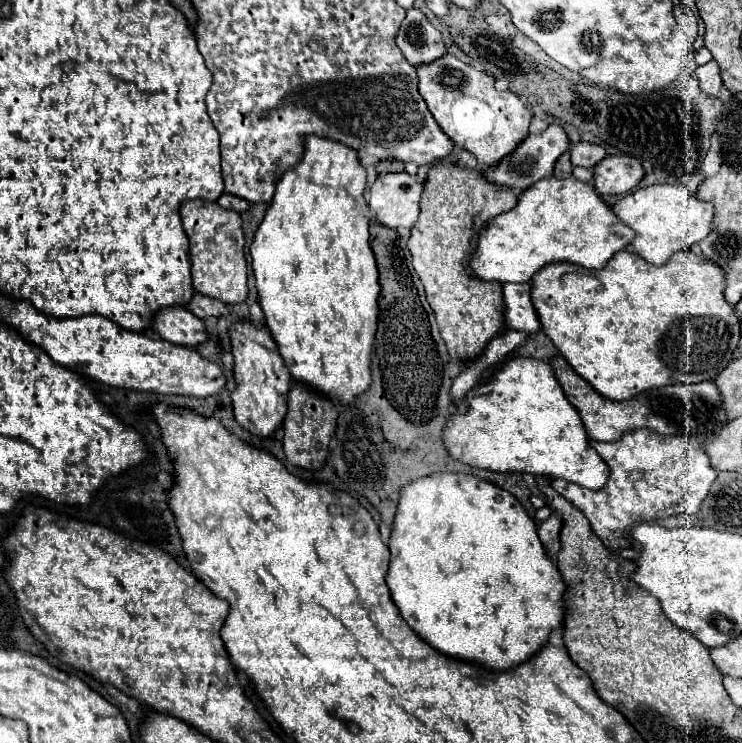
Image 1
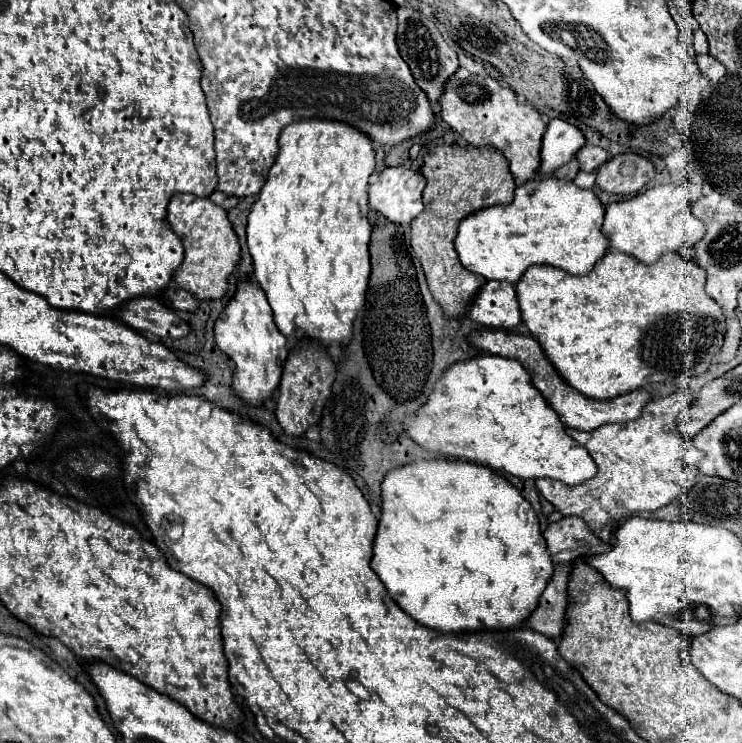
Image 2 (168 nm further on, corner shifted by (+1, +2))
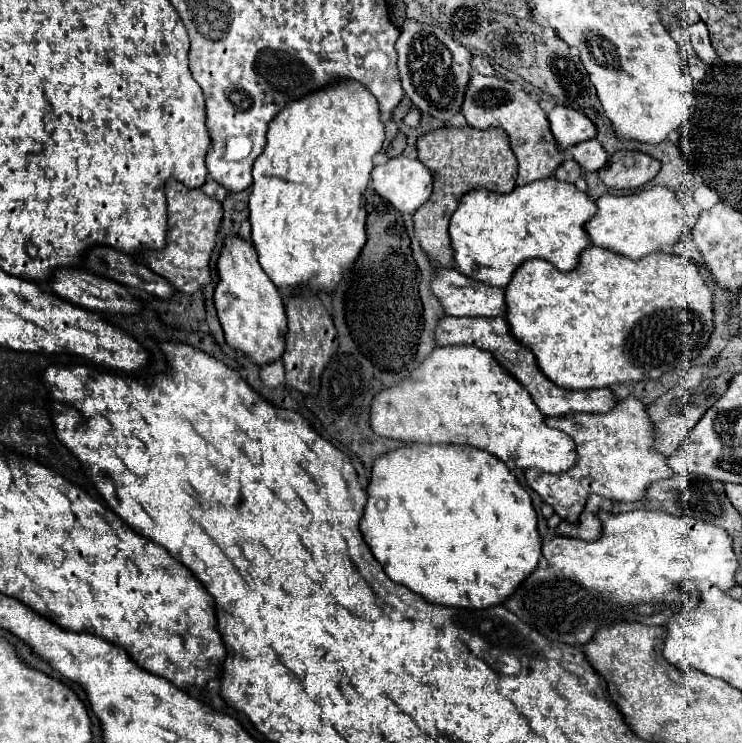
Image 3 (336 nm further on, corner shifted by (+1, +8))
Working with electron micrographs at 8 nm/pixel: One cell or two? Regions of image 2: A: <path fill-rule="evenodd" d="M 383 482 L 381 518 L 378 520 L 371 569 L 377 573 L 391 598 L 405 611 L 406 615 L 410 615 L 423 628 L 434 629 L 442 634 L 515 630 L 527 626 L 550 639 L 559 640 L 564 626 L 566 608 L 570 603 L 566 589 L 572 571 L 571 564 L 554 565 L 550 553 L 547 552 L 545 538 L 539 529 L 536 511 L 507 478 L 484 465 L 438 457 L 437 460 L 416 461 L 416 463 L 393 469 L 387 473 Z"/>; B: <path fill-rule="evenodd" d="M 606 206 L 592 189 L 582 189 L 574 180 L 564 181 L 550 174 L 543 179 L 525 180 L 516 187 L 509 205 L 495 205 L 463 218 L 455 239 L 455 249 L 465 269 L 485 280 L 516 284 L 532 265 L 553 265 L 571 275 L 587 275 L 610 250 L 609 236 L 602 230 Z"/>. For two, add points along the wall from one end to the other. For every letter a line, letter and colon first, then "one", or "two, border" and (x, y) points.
A: two, border (555, 566), (550, 581), (540, 594), (538, 605), (525, 622), (526, 625)
B: one

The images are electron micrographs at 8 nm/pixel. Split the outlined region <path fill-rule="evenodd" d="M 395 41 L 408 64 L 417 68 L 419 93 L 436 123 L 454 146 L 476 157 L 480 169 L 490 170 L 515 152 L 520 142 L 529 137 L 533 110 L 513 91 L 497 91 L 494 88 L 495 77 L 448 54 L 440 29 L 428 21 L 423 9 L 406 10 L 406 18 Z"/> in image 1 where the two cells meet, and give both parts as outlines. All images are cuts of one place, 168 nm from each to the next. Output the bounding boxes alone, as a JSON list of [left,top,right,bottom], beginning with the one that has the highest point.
[[395,9,448,68],[417,54,533,170]]

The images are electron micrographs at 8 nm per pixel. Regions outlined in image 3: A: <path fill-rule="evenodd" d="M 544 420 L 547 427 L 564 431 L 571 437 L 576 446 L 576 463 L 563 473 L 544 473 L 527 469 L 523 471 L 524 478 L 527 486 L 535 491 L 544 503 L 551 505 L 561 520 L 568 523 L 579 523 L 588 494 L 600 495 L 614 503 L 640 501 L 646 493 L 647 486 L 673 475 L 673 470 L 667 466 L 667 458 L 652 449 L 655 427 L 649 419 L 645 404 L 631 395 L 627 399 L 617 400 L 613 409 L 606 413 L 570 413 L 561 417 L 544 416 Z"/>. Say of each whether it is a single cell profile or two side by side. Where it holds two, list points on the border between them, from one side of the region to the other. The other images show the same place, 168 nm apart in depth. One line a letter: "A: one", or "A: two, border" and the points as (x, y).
A: one

